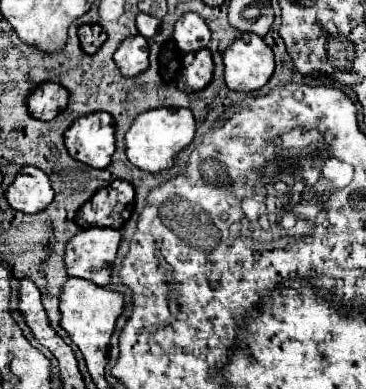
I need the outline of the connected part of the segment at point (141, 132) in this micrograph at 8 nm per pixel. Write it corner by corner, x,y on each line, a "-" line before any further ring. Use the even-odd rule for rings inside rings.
155,108
149,112
139,114
129,132
125,134
125,146
127,146
127,158
133,166
137,166
143,172
157,174
157,172
167,172
173,168
175,158
181,150
185,150
191,140
195,138
195,118
189,110
179,108

